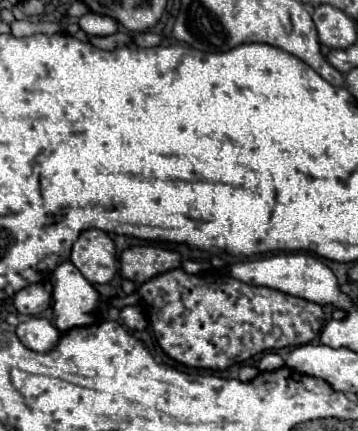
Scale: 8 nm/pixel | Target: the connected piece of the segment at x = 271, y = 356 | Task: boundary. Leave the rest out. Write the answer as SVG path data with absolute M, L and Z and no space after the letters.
M268 353L268 355L262 357L258 369L260 369L260 371L274 371L274 369L278 369L278 367L282 367L282 365L284 365L284 359L282 359L278 353Z

